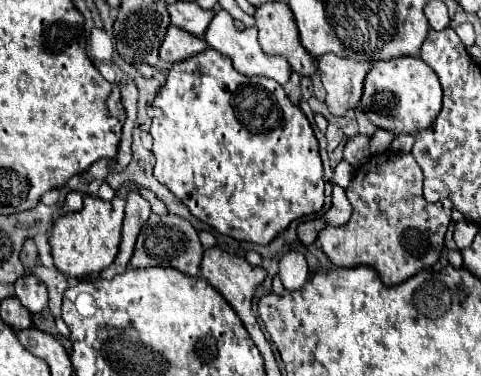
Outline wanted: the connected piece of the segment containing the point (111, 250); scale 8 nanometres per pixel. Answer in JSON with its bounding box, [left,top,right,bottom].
[51,195,125,279]

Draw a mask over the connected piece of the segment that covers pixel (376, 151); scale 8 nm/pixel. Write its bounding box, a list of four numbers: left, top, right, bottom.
[371,129,395,155]

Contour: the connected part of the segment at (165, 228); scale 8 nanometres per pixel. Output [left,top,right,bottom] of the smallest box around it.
[129,215,203,275]

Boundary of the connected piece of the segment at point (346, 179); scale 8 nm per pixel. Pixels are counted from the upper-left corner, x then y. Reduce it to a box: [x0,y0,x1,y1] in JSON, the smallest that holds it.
[333,159,353,189]

